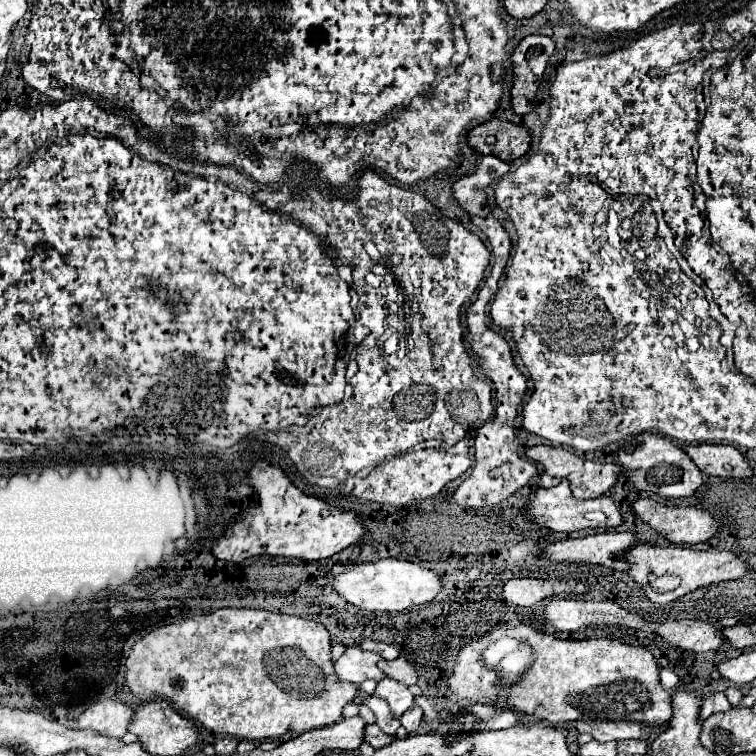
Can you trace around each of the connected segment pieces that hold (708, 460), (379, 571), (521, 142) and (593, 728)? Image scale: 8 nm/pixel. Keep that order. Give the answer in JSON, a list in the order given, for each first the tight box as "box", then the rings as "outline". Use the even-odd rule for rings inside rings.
[{"box":[681,445,753,479],"outline":[[[681,445],[681,449],[691,457],[705,477],[733,477],[745,479],[753,471],[747,465],[747,459],[729,445]]]},{"box":[333,559,441,611],"outline":[[[381,559],[375,563],[361,563],[341,573],[333,581],[333,589],[347,603],[365,609],[365,611],[407,611],[419,607],[423,603],[433,601],[433,597],[441,591],[441,579],[437,573],[423,569],[421,563],[397,561],[397,559]]]},{"box":[467,119,531,163],"outline":[[[489,119],[467,133],[467,145],[481,155],[495,155],[509,163],[509,159],[519,159],[529,151],[531,135],[523,125]]]},{"box":[573,721,645,741],"outline":[[[573,721],[573,729],[579,733],[589,733],[595,741],[621,741],[621,739],[645,739],[643,723],[629,723],[629,721]]]}]

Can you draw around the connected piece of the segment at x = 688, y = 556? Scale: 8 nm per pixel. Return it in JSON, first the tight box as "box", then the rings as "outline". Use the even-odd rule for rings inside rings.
{"box":[619,545,747,605],"outline":[[[637,545],[631,547],[629,551],[623,551],[619,555],[619,559],[629,563],[629,569],[625,571],[635,583],[641,585],[645,597],[653,603],[659,605],[667,605],[703,585],[711,585],[711,583],[719,583],[719,581],[727,581],[727,579],[739,579],[747,573],[747,561],[745,557],[737,557],[731,551],[717,551],[717,549],[707,549],[707,551],[693,551],[693,549],[679,549],[679,547],[651,547],[651,545]],[[649,575],[679,575],[681,577],[681,585],[671,591],[671,593],[655,593],[649,583],[647,577]]]}

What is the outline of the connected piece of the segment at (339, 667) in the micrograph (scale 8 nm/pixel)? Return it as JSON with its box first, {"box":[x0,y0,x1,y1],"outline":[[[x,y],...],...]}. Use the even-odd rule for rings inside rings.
{"box":[335,647,385,685],"outline":[[[347,647],[345,655],[335,663],[335,673],[341,677],[341,681],[355,685],[361,685],[365,679],[381,681],[385,673],[377,667],[379,659],[381,657],[377,653],[369,653],[359,647]]]}

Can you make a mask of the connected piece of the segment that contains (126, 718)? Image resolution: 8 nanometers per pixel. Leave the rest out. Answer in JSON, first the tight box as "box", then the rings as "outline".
{"box":[77,701,133,739],"outline":[[[97,701],[77,721],[79,729],[95,729],[101,735],[121,739],[133,719],[133,709],[119,701]]]}

